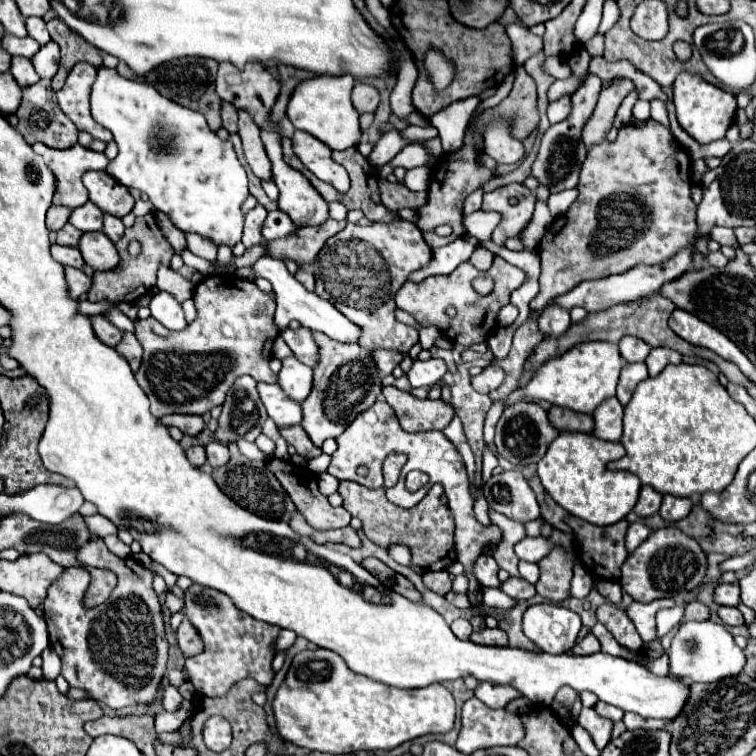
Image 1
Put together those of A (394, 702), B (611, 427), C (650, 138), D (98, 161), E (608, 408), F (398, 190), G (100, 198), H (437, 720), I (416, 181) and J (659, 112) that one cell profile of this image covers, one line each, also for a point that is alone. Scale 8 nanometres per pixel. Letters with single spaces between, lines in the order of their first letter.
A H
B E
C
D
F
G
I
J

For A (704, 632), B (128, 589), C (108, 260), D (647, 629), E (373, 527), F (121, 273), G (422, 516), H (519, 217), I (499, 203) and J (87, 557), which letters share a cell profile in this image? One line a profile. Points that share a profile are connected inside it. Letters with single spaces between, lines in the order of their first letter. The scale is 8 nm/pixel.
A
B J
C
D
E G
F
H I

